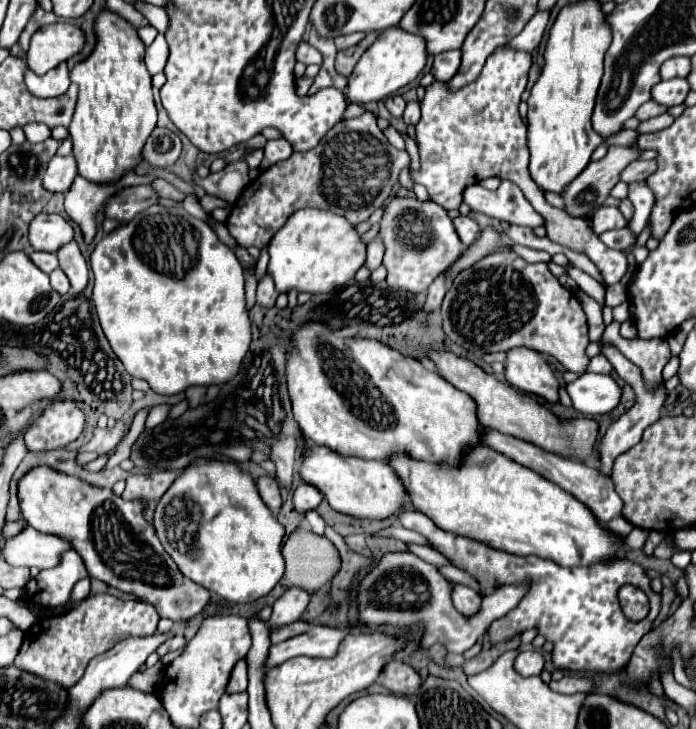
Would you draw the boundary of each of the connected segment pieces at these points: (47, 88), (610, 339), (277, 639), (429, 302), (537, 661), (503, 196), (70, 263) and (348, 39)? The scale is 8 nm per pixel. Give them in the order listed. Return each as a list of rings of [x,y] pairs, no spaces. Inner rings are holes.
[[[59,63],[53,71],[45,75],[35,75],[33,71],[25,73],[25,85],[35,97],[59,97],[69,87],[69,69],[67,63]]]
[[[611,321],[605,327],[601,341],[589,343],[587,355],[589,357],[599,355],[603,345],[617,347],[629,361],[633,361],[637,367],[641,367],[647,387],[661,383],[661,371],[663,371],[665,363],[671,359],[671,350],[667,339],[623,339],[619,335],[619,323],[617,321]]]
[[[297,621],[297,623],[293,623],[293,625],[287,625],[287,627],[279,629],[279,631],[273,631],[273,629],[271,629],[271,641],[273,641],[273,643],[283,643],[283,641],[295,637],[295,635],[305,633],[309,627],[311,627],[311,625],[309,625],[307,621]]]
[[[441,275],[441,277],[437,277],[435,283],[429,287],[429,291],[427,291],[427,299],[425,299],[425,305],[423,305],[423,311],[425,311],[425,313],[433,313],[433,311],[441,309],[441,303],[443,303],[445,293],[447,293],[445,275]]]
[[[521,651],[515,659],[515,671],[523,677],[539,675],[543,671],[543,657],[539,651]]]
[[[501,181],[497,191],[483,189],[481,185],[469,185],[463,189],[463,201],[473,209],[481,211],[499,221],[509,221],[513,225],[539,227],[543,217],[531,207],[523,197],[523,191],[513,181]]]
[[[71,241],[71,243],[63,245],[57,251],[57,257],[59,257],[59,267],[65,271],[65,275],[71,281],[73,293],[81,293],[89,281],[89,267],[87,267],[87,261],[81,255],[77,243]]]
[[[351,33],[351,35],[339,35],[339,37],[335,37],[335,45],[337,45],[337,49],[339,51],[343,51],[343,49],[349,49],[349,47],[353,47],[353,45],[357,45],[361,39],[363,39],[365,35],[363,33]]]

